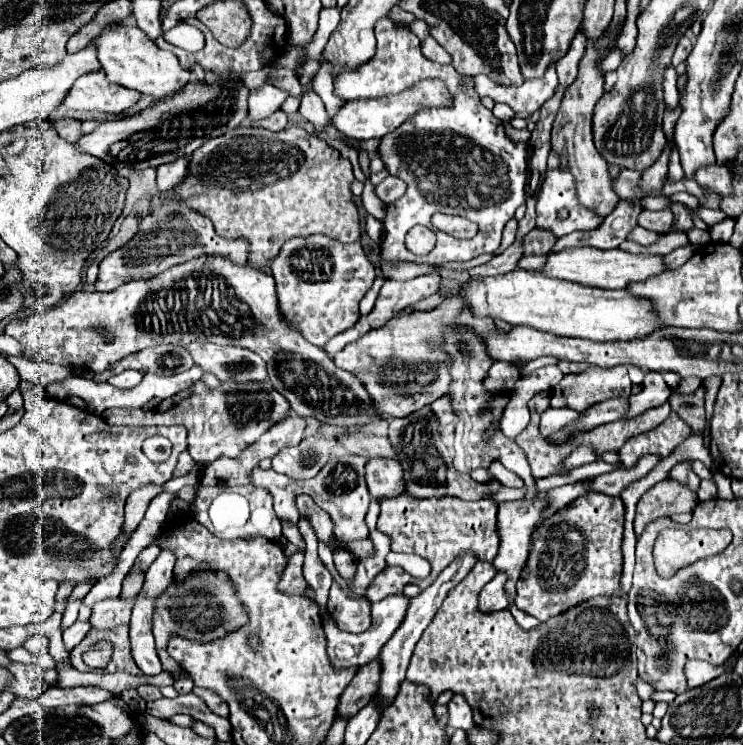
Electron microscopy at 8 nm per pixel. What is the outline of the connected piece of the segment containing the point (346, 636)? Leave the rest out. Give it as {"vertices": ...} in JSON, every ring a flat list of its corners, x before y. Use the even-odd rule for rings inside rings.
{"vertices":[[399,593,399,595,389,595,383,601,375,603,373,605,373,625,371,625,369,631,363,631,363,633,347,633,347,631,341,631,329,613,323,615,323,629,325,629,325,635,327,635,327,651,329,651,329,657,331,657,333,665,339,665,339,667,357,665,357,667,361,667,361,665,373,661,381,653,381,647,399,629,401,621,405,619,409,601,411,599,407,595]]}

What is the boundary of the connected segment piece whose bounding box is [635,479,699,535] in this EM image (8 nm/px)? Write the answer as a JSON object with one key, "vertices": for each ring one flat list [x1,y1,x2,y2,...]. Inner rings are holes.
{"vertices":[[667,479,657,483,645,497,641,497,635,515,635,533,639,535,653,519,673,513,691,513,699,503,697,493,679,481]]}

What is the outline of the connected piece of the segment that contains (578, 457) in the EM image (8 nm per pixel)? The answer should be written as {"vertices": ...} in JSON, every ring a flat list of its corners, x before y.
{"vertices":[[579,445,577,449,573,449,573,453,569,453,569,457,565,457,561,467,563,467,563,471,573,471,573,469,593,463,593,461,597,461,595,449,589,449,587,445]]}

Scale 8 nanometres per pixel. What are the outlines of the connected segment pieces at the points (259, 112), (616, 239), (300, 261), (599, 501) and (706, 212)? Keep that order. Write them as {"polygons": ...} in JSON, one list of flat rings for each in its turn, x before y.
{"polygons":[[[261,85,257,91,249,95,249,117,243,121,243,125,269,117,283,105,285,99,287,99,285,91,279,91,273,85]],[[619,201,615,211,605,217,603,225,595,231,577,231,557,239,551,253,559,253,567,247,595,247,595,249,615,249,625,241,625,235,637,225,639,205,633,201]],[[321,233,289,239,269,265,277,285,281,315,301,335,323,347,331,337,347,331,357,323,359,301,375,281,375,267,359,243,341,243]],[[601,493,581,495,571,505,551,515,533,531,533,551,517,581,517,607,539,621,547,621,597,595,623,597,623,523,623,501]],[[686,207,686,209,691,213,692,217,699,215,709,227,713,227,713,225,717,225,717,223,721,223,723,219,727,219,727,215,723,213,723,211,715,211,715,209,705,209,705,207,701,207,699,211,692,211]]]}

